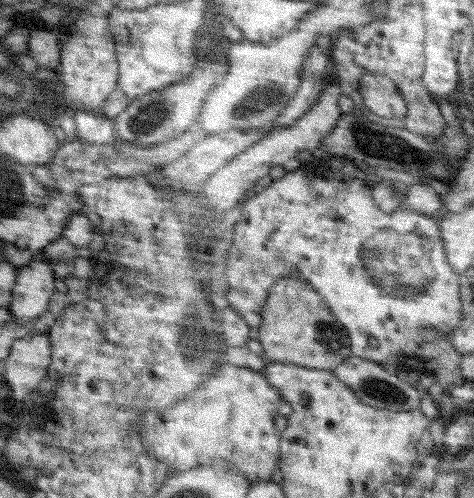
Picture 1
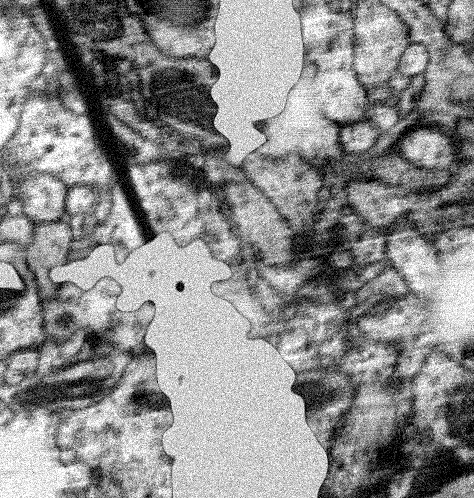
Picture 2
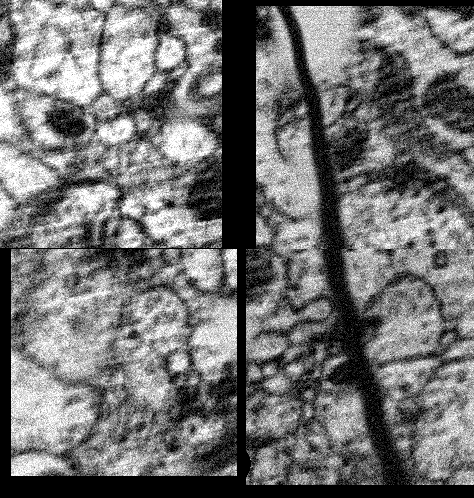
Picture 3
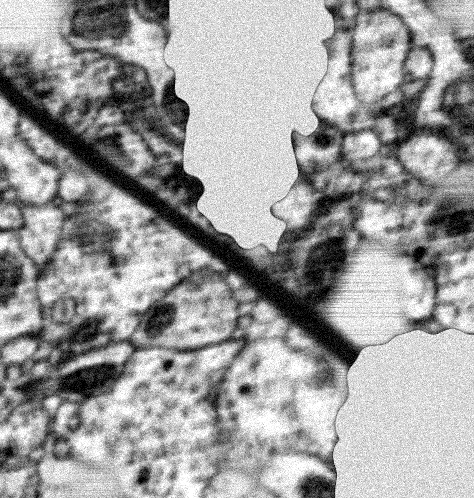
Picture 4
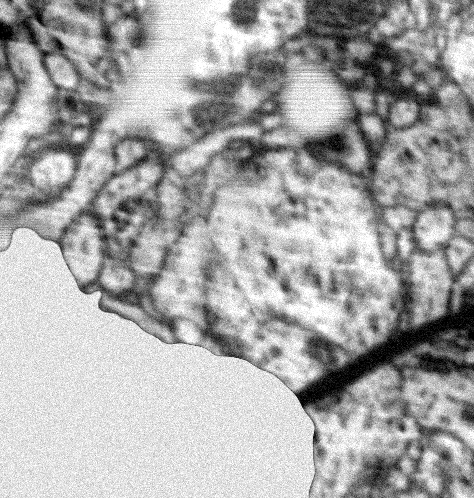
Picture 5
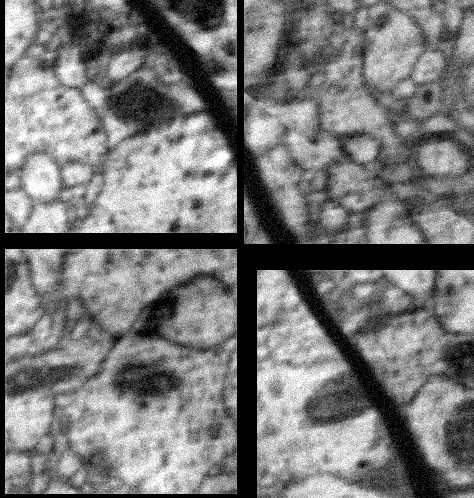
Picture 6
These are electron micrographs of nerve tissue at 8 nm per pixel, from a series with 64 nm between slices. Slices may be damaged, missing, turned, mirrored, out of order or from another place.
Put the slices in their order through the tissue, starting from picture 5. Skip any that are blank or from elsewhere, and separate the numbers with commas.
5, 6, 2, 4, 3, 1

